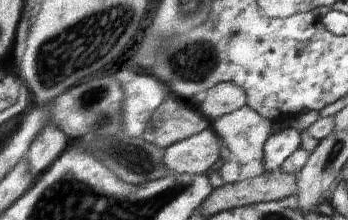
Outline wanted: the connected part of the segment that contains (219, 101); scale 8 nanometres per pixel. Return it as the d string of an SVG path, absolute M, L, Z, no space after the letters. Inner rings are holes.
M233 82L218 83L206 92L200 113L210 122L246 105L246 92Z

